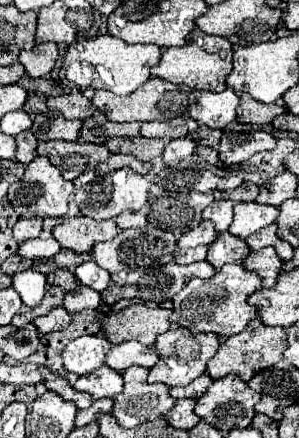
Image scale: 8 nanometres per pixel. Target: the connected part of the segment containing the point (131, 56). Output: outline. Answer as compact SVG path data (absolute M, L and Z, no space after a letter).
M106 34L106 36L96 36L84 42L74 42L70 44L64 62L62 62L62 70L60 70L60 80L64 80L64 72L68 68L68 64L72 64L74 60L86 60L94 66L94 80L92 80L92 88L94 90L110 90L118 96L126 96L134 90L138 90L144 82L148 82L150 78L150 68L156 66L162 58L162 48L156 44L140 44L140 46L132 46L122 42L120 38Z

